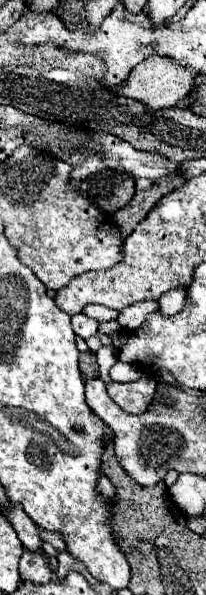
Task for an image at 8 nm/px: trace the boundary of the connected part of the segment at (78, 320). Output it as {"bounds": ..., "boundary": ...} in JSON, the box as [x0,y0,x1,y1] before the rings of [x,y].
{"bounds":[72,312,98,340],"boundary":[[[80,312],[80,314],[72,316],[72,328],[74,328],[76,336],[80,336],[80,338],[86,340],[86,338],[90,338],[90,336],[94,336],[98,332],[98,322],[92,320],[92,318],[88,318],[88,316],[84,316]]]}

